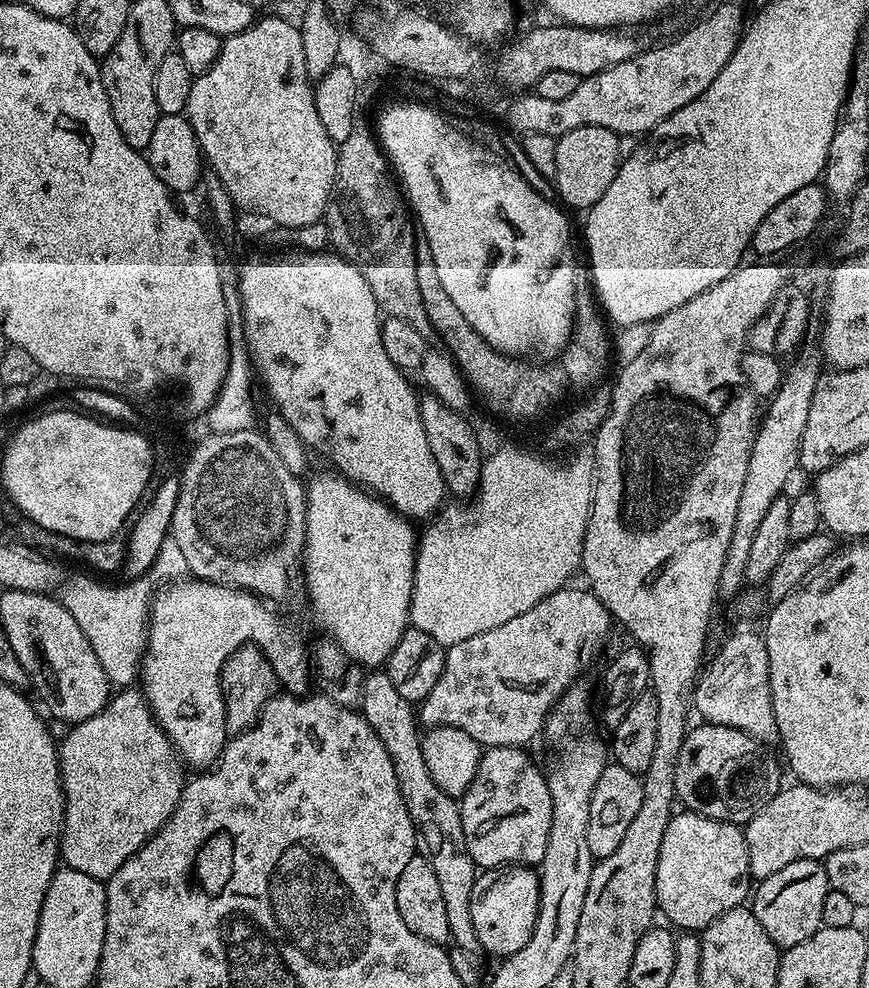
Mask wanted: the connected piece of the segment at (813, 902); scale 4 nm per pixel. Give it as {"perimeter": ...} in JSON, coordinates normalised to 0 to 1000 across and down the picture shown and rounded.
{"perimeter":[[[919,870],[909,872],[909,877],[900,877],[895,885],[886,885],[886,889],[873,892],[864,904],[863,918],[894,960],[913,960],[918,953],[928,953],[928,949],[946,938],[946,913],[954,902],[947,873]]]}

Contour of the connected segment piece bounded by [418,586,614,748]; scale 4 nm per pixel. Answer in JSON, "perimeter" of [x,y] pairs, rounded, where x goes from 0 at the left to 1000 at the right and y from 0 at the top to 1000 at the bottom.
{"perimeter":[[[658,594],[644,595],[638,601],[624,605],[624,609],[619,609],[619,613],[610,613],[610,617],[605,617],[605,621],[596,621],[596,626],[587,626],[587,630],[578,630],[578,634],[568,634],[568,638],[559,638],[559,642],[545,642],[545,646],[536,646],[536,650],[514,653],[509,686],[504,686],[504,694],[499,694],[499,698],[495,698],[495,702],[482,714],[482,732],[488,735],[516,733],[519,737],[530,737],[536,739],[536,743],[541,743],[541,747],[549,749],[557,757],[572,757],[573,755],[603,757],[616,745],[620,746],[625,742],[628,727],[640,710],[652,696],[664,691],[666,684],[663,683],[667,680],[667,667],[679,663],[680,660],[688,659],[699,650],[700,639],[707,636],[704,620],[681,598],[673,597],[671,594],[669,594],[670,596]]]}

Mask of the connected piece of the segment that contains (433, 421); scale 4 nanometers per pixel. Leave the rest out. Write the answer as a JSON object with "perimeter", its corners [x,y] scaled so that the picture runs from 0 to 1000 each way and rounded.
{"perimeter":[[[484,400],[482,406],[486,435],[490,435],[490,447],[495,451],[495,460],[499,460],[499,468],[504,468],[512,495],[519,501],[521,498],[525,502],[534,502],[533,504],[547,502],[559,462],[558,459],[552,459],[555,448],[547,441],[544,430],[540,427],[537,429],[530,418],[518,414],[499,400]]]}

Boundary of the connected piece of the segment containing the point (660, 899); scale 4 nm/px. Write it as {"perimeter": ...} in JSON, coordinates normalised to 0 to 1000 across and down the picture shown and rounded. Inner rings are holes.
{"perimeter":[[[791,820],[774,825],[766,844],[762,844],[762,858],[757,860],[755,917],[758,926],[764,926],[774,940],[804,945],[817,933],[835,925],[835,921],[853,918],[862,907],[861,861],[855,837]]]}

